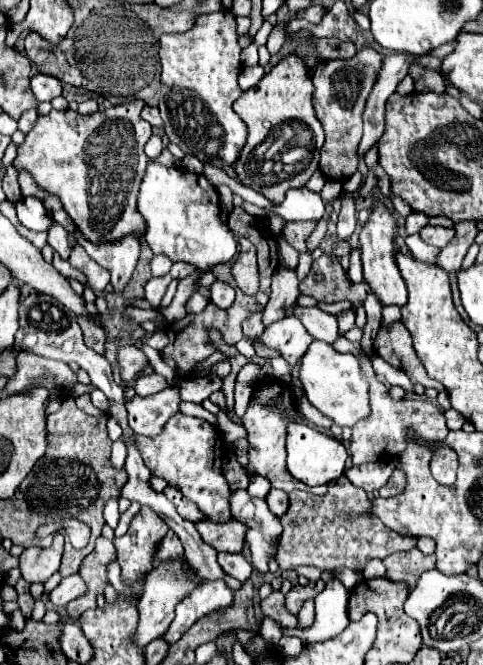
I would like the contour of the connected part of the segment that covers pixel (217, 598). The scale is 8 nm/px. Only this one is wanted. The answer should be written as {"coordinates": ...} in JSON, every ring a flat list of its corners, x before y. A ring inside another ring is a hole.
{"coordinates":[[205,580,203,586,199,586,193,594,189,594,189,598,185,598,185,602,177,604,177,616,165,632,167,642,177,642,197,618,209,614,209,610,221,608,221,604,229,606,229,602,233,602,233,592,225,584,225,580]]}

